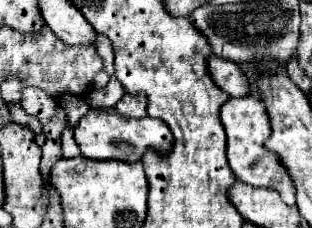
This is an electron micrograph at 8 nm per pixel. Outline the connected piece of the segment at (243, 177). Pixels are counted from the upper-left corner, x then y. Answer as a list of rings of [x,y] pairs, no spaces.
[[[255,96],[229,98],[221,106],[221,124],[227,132],[227,160],[235,178],[259,188],[273,188],[279,192],[281,200],[287,204],[295,204],[295,190],[291,188],[291,180],[287,172],[283,172],[277,156],[263,148],[263,140],[271,134],[271,126],[267,120],[267,112],[263,108],[263,100]]]

